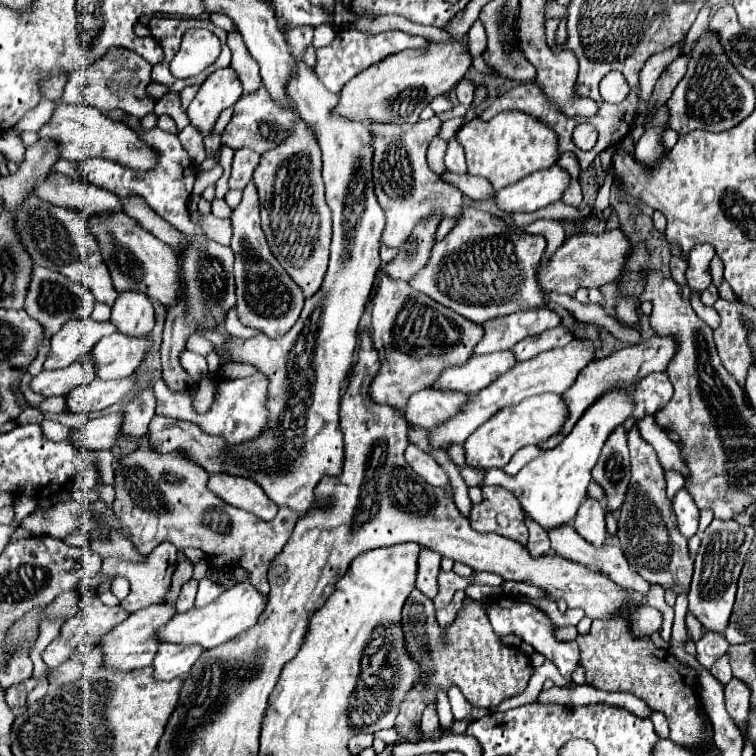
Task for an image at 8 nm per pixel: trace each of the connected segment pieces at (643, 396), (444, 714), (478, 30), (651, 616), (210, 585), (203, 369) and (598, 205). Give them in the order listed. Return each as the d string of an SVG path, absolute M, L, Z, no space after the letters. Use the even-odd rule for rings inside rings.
M652 372L650 376L634 382L634 386L630 388L614 388L614 392L608 392L606 396L602 396L602 400L596 400L582 414L572 432L566 434L564 440L554 450L526 464L526 468L522 468L516 476L510 476L498 468L488 470L484 476L484 484L499 485L510 490L520 500L528 516L534 516L534 520L546 518L544 522L538 520L546 530L568 524L586 496L588 484L592 480L590 472L598 462L600 450L608 440L608 436L614 432L614 428L620 426L630 416L636 422L642 420L644 416L654 416L660 408L666 406L666 402L670 402L670 398L672 398L672 384L664 372Z
M441 691L437 694L436 701L439 722L446 731L456 734L464 733L467 726L474 720L472 717L465 718L465 722L456 722L452 718L451 706L446 692Z
M479 19L468 30L466 42L468 42L472 56L480 56L486 50L486 32L484 32L484 27Z
M640 606L630 610L630 628L634 636L652 634L660 628L660 624L662 624L662 612L652 606Z
M208 578L200 580L200 586L198 586L198 594L196 594L196 602L194 602L194 608L202 608L206 604L210 604L214 598L218 598L220 594L224 592L224 588Z
M186 350L186 352L182 354L182 366L186 368L186 372L188 372L196 382L200 382L200 380L208 374L206 358L200 356L200 354L196 354L196 352L190 352L190 350Z
M608 173L605 175L605 182L597 193L597 198L595 200L595 210L604 210L609 207L610 202L610 188L614 181L613 173Z

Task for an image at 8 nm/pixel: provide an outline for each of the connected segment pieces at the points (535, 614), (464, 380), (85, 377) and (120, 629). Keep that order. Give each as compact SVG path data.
M502 596L500 600L494 600L494 602L486 604L486 612L488 612L492 628L498 636L506 636L506 634L520 636L524 642L532 644L536 652L540 652L542 656L552 660L566 680L572 680L572 672L576 670L576 666L580 662L580 648L574 640L572 642L560 642L554 636L554 628L552 628L552 622L550 622L546 612L542 612L540 608L534 608L530 604L510 600L508 596Z
M502 350L484 356L472 356L466 364L446 368L442 376L436 380L436 388L462 390L468 394L478 394L482 388L490 386L498 376L514 368L518 360L514 360L512 350Z
M84 356L82 360L66 368L40 372L36 378L32 378L30 388L44 396L66 396L78 384L88 384L94 378L96 378L94 360L90 356Z
M152 604L146 606L134 614L130 614L122 624L114 626L108 634L100 638L98 644L104 646L104 664L120 668L120 670L134 670L134 668L144 668L154 662L154 656L158 652L158 640L154 640L154 632L170 620L170 616L176 616L176 606L174 604Z

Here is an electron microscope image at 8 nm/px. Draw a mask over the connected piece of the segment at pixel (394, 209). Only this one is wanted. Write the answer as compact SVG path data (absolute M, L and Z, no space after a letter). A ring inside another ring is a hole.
M432 116L430 120L418 120L416 124L370 124L376 134L374 142L374 188L376 198L386 214L386 228L382 232L382 244L388 248L400 248L410 240L414 224L430 212L442 212L444 218L452 218L462 208L462 192L450 184L444 184L430 172L426 162L426 148L432 138L438 136L442 120Z

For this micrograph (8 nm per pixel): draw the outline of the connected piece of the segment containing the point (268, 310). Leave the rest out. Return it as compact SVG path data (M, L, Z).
M254 182L244 188L242 202L234 208L232 214L232 250L234 250L234 276L236 276L236 312L238 320L244 326L258 328L270 338L284 336L298 320L300 310L304 306L304 298L300 288L292 282L292 278L284 272L278 260L272 256L262 226L260 226L260 200Z

